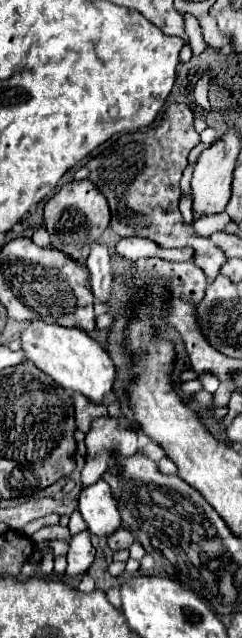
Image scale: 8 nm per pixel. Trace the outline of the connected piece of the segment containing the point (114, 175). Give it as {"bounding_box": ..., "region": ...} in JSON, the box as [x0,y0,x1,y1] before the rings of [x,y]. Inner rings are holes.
{"bounding_box":[86,103,226,283],"region":[[[183,103],[171,104],[166,109],[166,119],[160,127],[148,129],[148,131],[132,131],[132,133],[122,133],[120,139],[106,147],[102,153],[92,157],[86,167],[90,169],[88,179],[100,189],[100,193],[106,197],[110,211],[112,211],[112,231],[120,237],[146,237],[154,241],[160,247],[194,247],[196,249],[196,263],[204,269],[208,275],[208,283],[216,279],[218,269],[226,261],[226,255],[222,253],[220,247],[210,243],[208,239],[194,237],[194,231],[190,225],[184,225],[182,215],[178,211],[178,199],[180,199],[180,177],[182,171],[188,165],[188,153],[200,143],[200,133],[192,125],[194,115],[190,107]]]}

